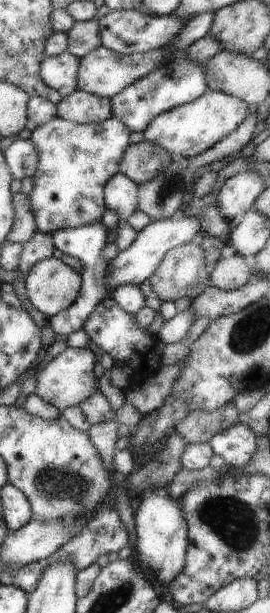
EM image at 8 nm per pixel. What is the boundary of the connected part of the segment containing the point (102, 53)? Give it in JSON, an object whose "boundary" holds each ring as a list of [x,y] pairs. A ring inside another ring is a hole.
{"boundary":[[[101,46],[80,59],[78,89],[101,96],[101,98],[112,98],[137,80],[143,79],[143,76],[150,75],[155,71],[155,68],[159,68],[159,64],[167,62],[171,58],[171,54],[173,54],[173,50],[169,50],[167,47],[142,54],[123,55]]]}

